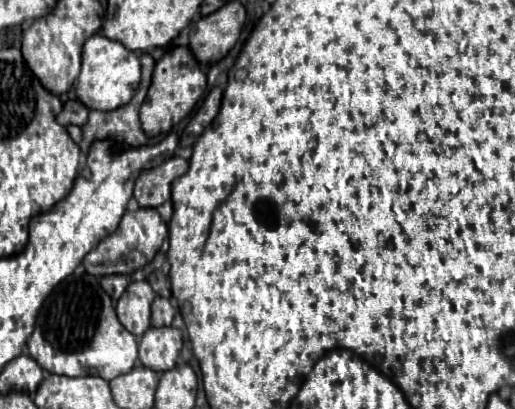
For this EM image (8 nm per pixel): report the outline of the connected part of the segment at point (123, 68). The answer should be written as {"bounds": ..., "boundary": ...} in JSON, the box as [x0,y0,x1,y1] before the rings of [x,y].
{"bounds":[76,33,140,111],"boundary":[[[102,33],[92,35],[84,43],[82,51],[82,73],[76,81],[76,97],[88,107],[98,111],[112,111],[120,105],[126,105],[140,81],[140,61],[138,55],[126,49],[122,43],[110,41]]]}

